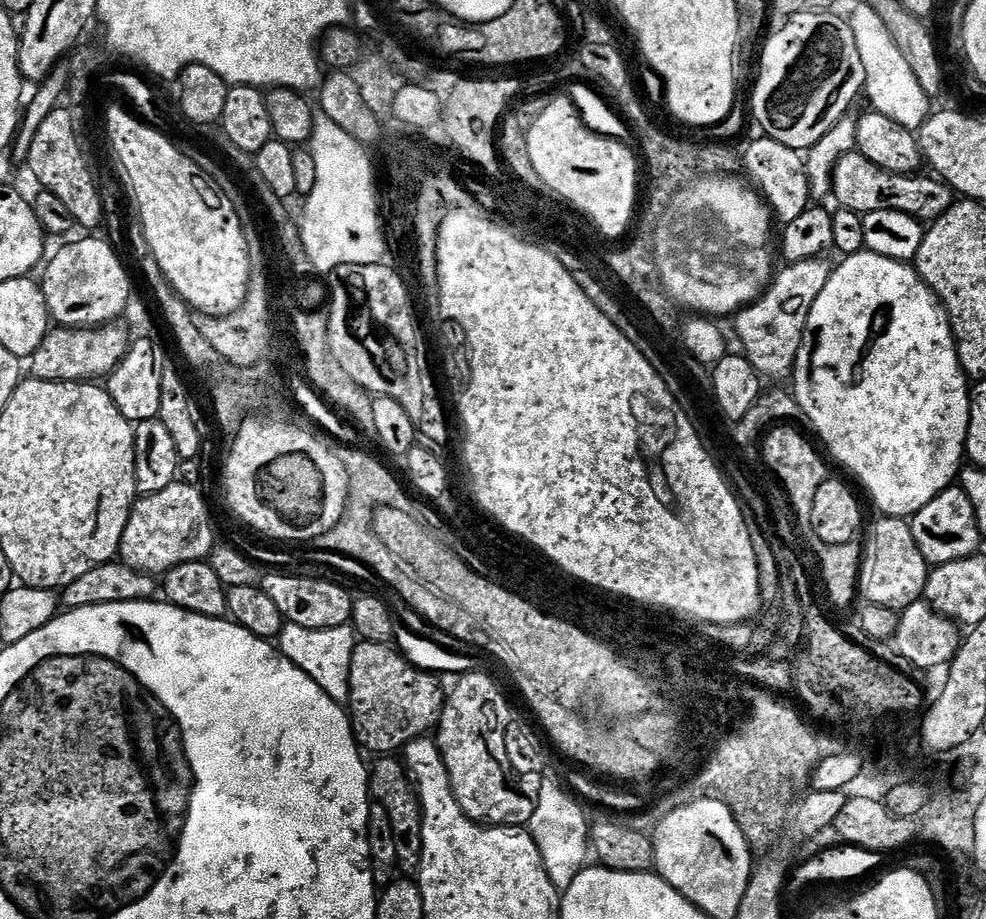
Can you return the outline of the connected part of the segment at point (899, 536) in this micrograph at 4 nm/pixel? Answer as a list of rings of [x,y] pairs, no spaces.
[[[881,515],[879,519],[873,522],[868,537],[862,540],[858,592],[861,597],[865,596],[864,600],[869,604],[901,613],[906,606],[922,599],[930,565],[926,558],[922,558],[918,542],[914,542],[912,525],[907,519],[886,515]]]

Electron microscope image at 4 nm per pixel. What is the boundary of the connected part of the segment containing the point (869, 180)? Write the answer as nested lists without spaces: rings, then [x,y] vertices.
[[[854,151],[838,158],[832,175],[831,195],[836,196],[836,204],[861,214],[878,210],[898,210],[902,214],[910,214],[915,220],[931,222],[938,219],[954,202],[954,193],[943,180],[931,175],[894,174],[874,166],[861,154]]]

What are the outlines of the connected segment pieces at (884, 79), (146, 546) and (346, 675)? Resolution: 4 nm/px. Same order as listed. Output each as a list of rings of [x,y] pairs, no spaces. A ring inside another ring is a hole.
[[[871,3],[860,4],[847,17],[850,30],[854,34],[854,42],[858,46],[858,55],[862,58],[862,66],[866,70],[864,92],[873,109],[886,118],[898,122],[909,130],[918,130],[927,122],[930,115],[930,98],[922,86],[918,86],[918,78],[914,78],[914,70],[910,70],[910,62],[902,58],[902,50],[893,42],[890,30],[877,14]]]
[[[177,482],[152,496],[140,496],[132,506],[120,543],[118,556],[125,567],[135,572],[163,574],[191,560],[207,561],[217,540],[212,533],[208,504],[200,492],[199,487]]]
[[[285,623],[278,637],[278,651],[291,664],[298,666],[328,695],[334,703],[347,705],[350,694],[350,662],[358,643],[351,623],[334,626],[334,630],[306,630],[306,626]]]

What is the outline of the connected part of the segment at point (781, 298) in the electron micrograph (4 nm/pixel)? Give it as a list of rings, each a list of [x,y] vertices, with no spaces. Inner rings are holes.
[[[817,258],[784,266],[781,272],[779,269],[773,275],[771,284],[764,289],[764,295],[759,300],[755,300],[747,308],[742,308],[735,313],[736,336],[740,339],[741,346],[744,347],[741,348],[742,355],[747,358],[750,366],[754,366],[754,370],[765,381],[784,380],[787,376],[789,379],[795,373],[796,355],[802,346],[802,338],[806,330],[806,322],[810,318],[810,310],[814,306],[814,302],[818,302],[818,294],[822,294],[832,273],[833,265],[827,264],[826,261],[827,259]]]

